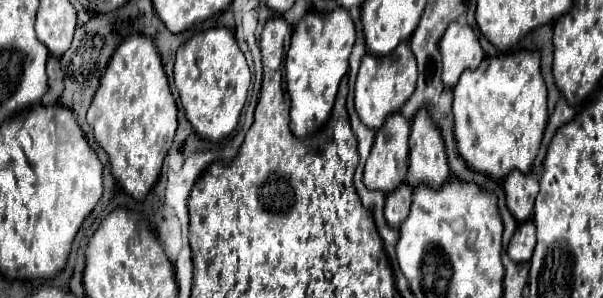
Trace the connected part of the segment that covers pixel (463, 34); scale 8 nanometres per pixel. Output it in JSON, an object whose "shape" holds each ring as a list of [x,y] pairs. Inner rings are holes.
{"shape":[[[452,22],[440,42],[444,72],[442,80],[446,86],[454,86],[462,70],[476,70],[480,66],[484,52],[474,30],[468,24]]]}

